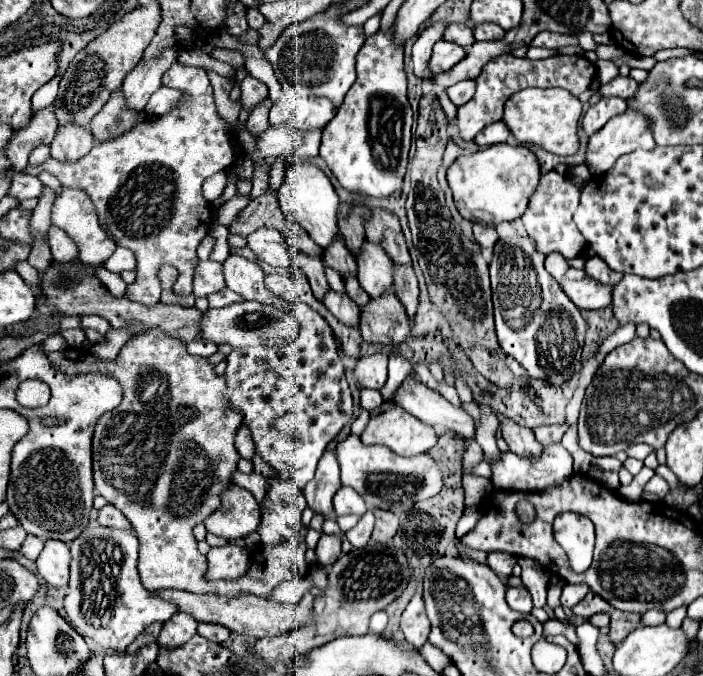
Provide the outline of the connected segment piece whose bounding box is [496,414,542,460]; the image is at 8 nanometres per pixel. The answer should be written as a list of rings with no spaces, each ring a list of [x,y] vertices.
[[[496,414],[500,420],[500,434],[506,440],[506,444],[510,446],[512,452],[516,452],[518,456],[524,458],[538,458],[542,452],[542,444],[534,438],[534,432],[516,424],[514,420],[510,420],[504,414]]]

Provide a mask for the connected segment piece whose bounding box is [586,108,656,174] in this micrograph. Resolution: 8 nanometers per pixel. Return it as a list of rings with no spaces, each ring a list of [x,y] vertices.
[[[626,108],[624,114],[614,116],[600,132],[594,132],[588,142],[586,164],[592,174],[602,174],[614,166],[614,162],[628,152],[634,152],[638,146],[652,150],[656,146],[650,120],[632,108]]]

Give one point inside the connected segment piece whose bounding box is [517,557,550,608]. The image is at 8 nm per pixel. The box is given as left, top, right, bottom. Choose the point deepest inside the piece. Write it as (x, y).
(536, 579)

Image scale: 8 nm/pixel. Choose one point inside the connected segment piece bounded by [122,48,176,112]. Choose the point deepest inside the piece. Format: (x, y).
(144, 80)

